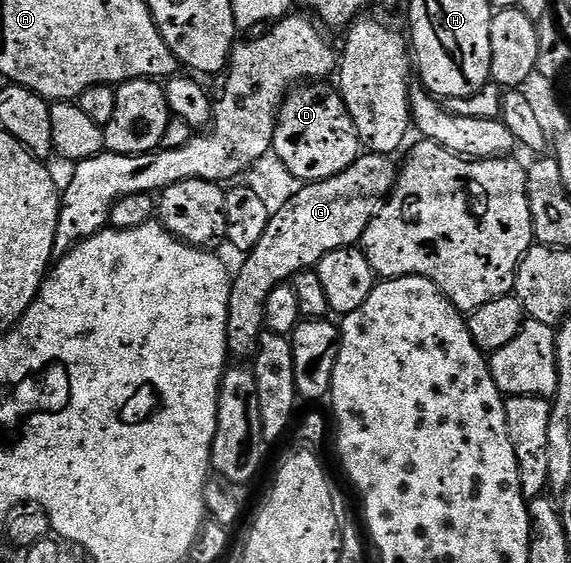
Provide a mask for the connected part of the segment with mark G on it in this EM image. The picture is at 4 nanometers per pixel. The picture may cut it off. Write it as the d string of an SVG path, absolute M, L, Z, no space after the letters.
M363 152L358 155L344 172L332 176L328 180L307 182L284 204L280 212L271 214L268 228L264 228L264 236L260 236L260 244L245 255L242 267L236 270L230 284L230 303L228 304L228 332L226 333L226 349L235 359L250 360L258 353L258 341L266 324L264 308L272 288L289 283L301 270L312 270L318 261L328 252L349 250L357 247L362 241L368 224L380 212L380 208L390 197L398 181L399 163L389 154Z

